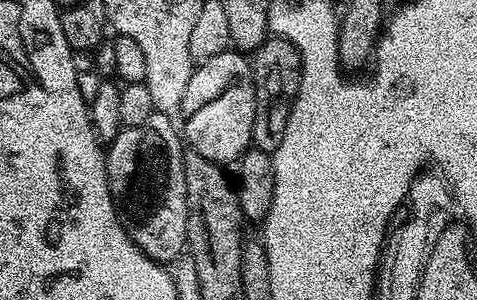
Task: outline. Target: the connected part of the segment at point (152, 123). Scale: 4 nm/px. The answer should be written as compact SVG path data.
M153 112L144 122L144 126L123 128L122 133L109 141L105 149L106 173L108 186L114 199L114 209L118 211L120 222L124 230L140 246L140 250L148 258L157 260L159 264L169 265L169 260L174 260L178 255L183 255L186 248L186 227L188 226L188 202L184 190L184 140L174 129L171 117L164 112Z

